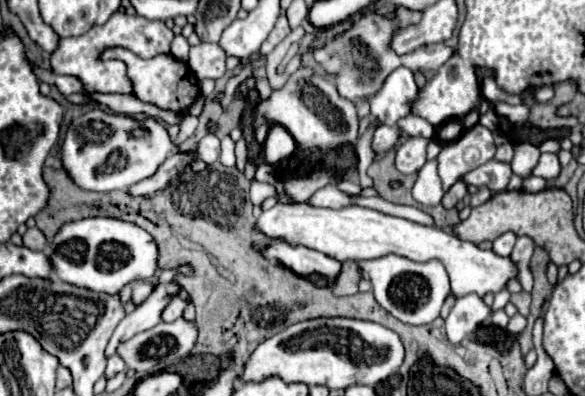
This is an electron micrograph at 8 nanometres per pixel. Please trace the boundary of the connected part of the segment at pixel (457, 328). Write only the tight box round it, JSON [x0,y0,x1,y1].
[446,295,490,343]

